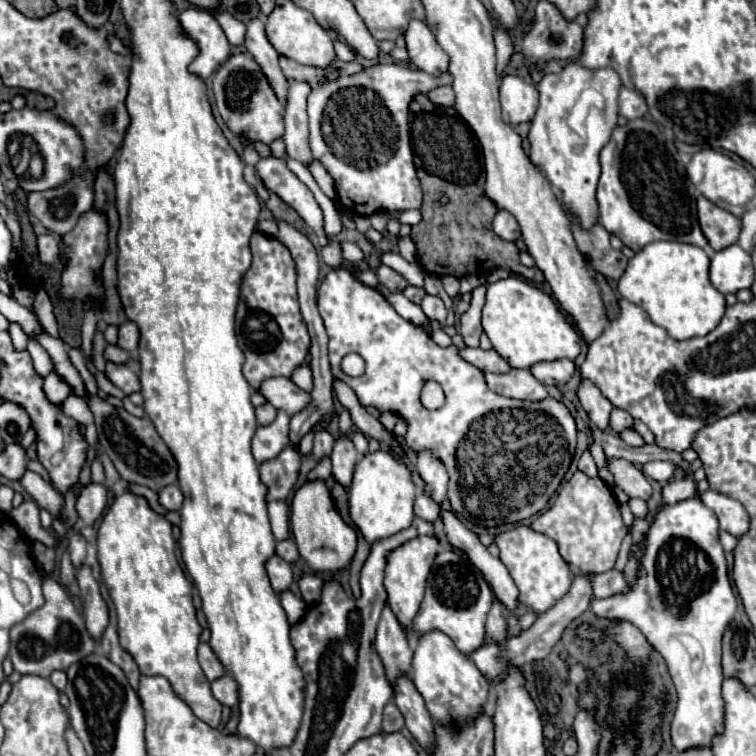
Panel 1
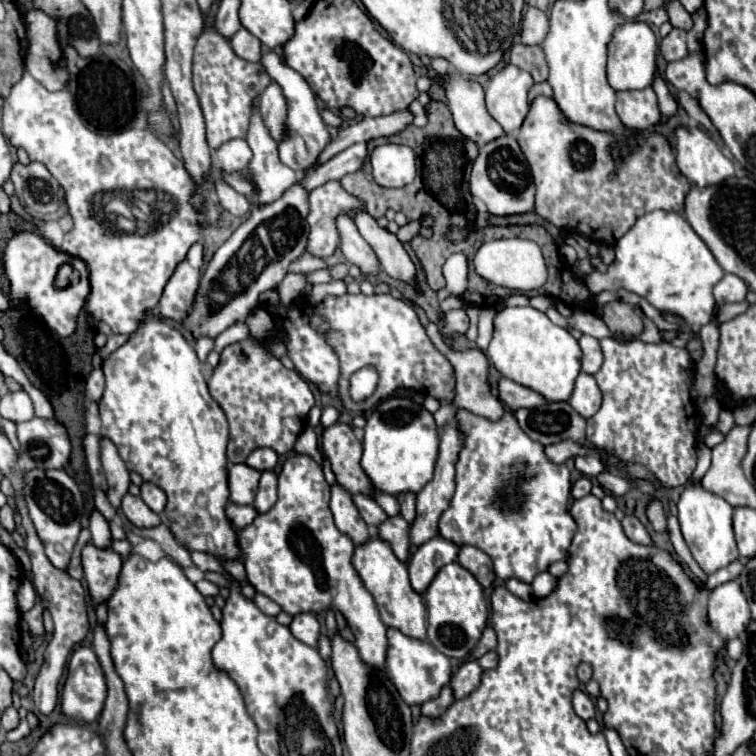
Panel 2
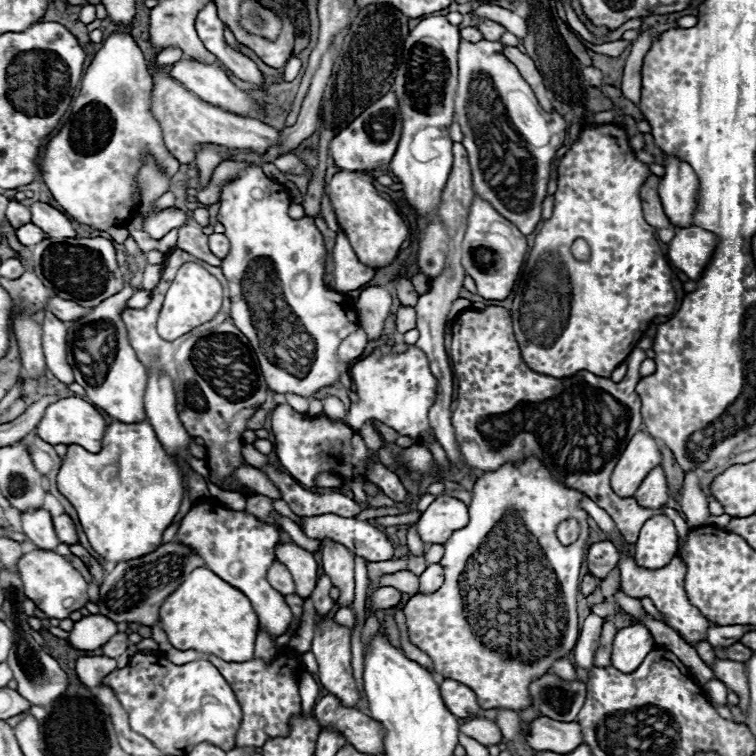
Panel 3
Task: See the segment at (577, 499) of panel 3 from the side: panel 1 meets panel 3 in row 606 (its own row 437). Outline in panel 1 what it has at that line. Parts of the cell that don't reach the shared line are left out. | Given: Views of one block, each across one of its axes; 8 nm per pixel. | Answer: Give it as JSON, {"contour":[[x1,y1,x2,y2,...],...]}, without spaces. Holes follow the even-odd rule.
{"contour":[[336,268,326,274,318,286,318,310,328,332,328,350,332,374,346,382,360,398,362,406,374,406,380,412,394,412,406,420,406,446,414,452,430,450,448,470,448,500,452,512,476,526,498,528,504,524,516,524,540,514,552,494,558,490,564,474,570,468,572,456,576,452,576,422,568,408,554,398,544,398,540,402,512,400,492,392,486,386,484,372,470,362,466,362,456,346,442,348,432,342,430,334,420,326,400,318,392,304,376,290,362,284,346,268],[356,352,364,358,366,370,362,376,352,378,342,372,340,362,346,354],[434,380,442,386,446,394,446,404,440,410,426,410,420,402,422,386]]}

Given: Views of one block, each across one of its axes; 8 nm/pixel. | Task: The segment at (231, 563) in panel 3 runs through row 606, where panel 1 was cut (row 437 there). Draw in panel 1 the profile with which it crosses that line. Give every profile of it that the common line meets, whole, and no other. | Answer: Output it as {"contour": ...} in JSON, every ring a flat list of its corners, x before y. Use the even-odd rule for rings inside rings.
{"contour":[[278,412,276,420,270,426,260,426,252,438,252,454,258,464,276,458,284,446,288,446,288,422,290,416,286,412]]}

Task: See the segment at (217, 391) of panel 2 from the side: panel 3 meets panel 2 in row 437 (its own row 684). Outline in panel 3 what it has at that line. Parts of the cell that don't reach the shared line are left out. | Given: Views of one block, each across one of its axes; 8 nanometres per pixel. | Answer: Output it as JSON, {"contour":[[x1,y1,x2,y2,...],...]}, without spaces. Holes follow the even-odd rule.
{"contour":[[290,646,278,650,278,654,272,658,270,664,260,658,252,658,248,662,226,662,214,654,206,654,206,658,228,680,242,706,242,724,236,732,236,748,242,746,260,748,270,738,288,736,290,720,294,716,300,716,302,712,298,694,298,676,302,672,302,666,300,666,300,656]]}

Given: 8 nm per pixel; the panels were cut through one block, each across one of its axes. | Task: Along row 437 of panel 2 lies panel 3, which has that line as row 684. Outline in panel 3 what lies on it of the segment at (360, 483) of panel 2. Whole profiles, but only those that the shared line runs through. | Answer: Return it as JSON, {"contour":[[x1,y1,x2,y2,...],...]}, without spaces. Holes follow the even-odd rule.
{"contour":[[320,616,316,620,314,626,314,640,312,640,312,652,318,660,318,678,322,682,322,686,334,694,336,698,340,698,340,702,344,706,354,708,358,702,358,690,356,690,356,682,352,676,352,668,350,668,350,636,352,630,346,626,340,626,334,622,334,618,328,616]]}

